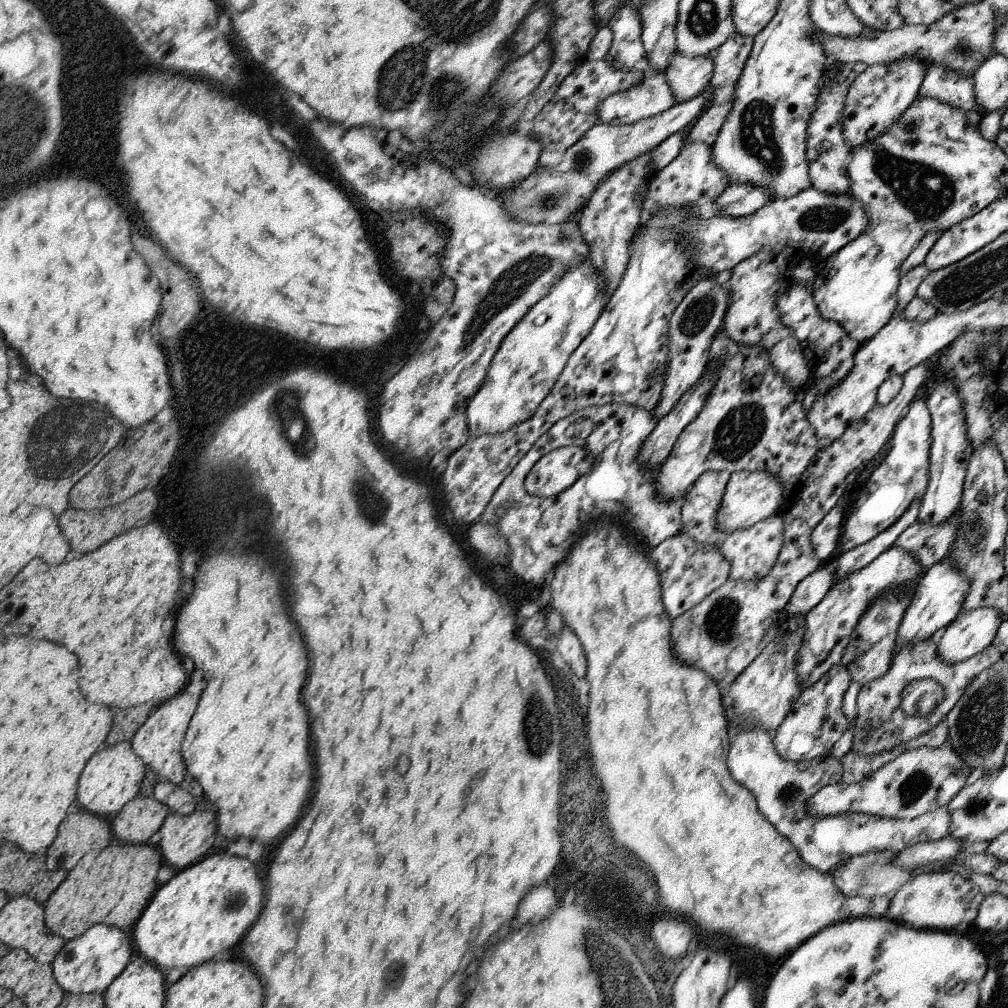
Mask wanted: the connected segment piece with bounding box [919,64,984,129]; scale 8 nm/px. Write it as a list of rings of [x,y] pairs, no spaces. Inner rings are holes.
[[[934,65],[927,68],[924,80],[919,90],[920,99],[936,99],[951,107],[962,109],[967,118],[967,124],[973,129],[979,125],[984,114],[975,108],[973,93],[973,77],[961,77],[957,72]]]

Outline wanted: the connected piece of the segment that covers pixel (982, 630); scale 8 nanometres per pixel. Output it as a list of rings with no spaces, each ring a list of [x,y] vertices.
[[[993,608],[961,612],[937,642],[937,655],[945,663],[963,663],[993,644],[1003,620]]]

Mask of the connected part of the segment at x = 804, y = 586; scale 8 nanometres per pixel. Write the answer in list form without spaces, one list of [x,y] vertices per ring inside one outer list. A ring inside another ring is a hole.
[[[834,555],[830,560],[826,561],[826,565],[817,568],[806,579],[799,582],[790,602],[786,606],[786,618],[805,618],[812,609],[820,604],[820,601],[833,586],[835,562],[837,560],[838,557]]]

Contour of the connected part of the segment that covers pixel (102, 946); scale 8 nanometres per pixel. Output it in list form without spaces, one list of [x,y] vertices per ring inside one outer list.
[[[98,923],[78,938],[67,941],[51,965],[56,982],[66,994],[87,995],[104,993],[128,966],[130,956],[132,956],[130,938],[116,926]]]

